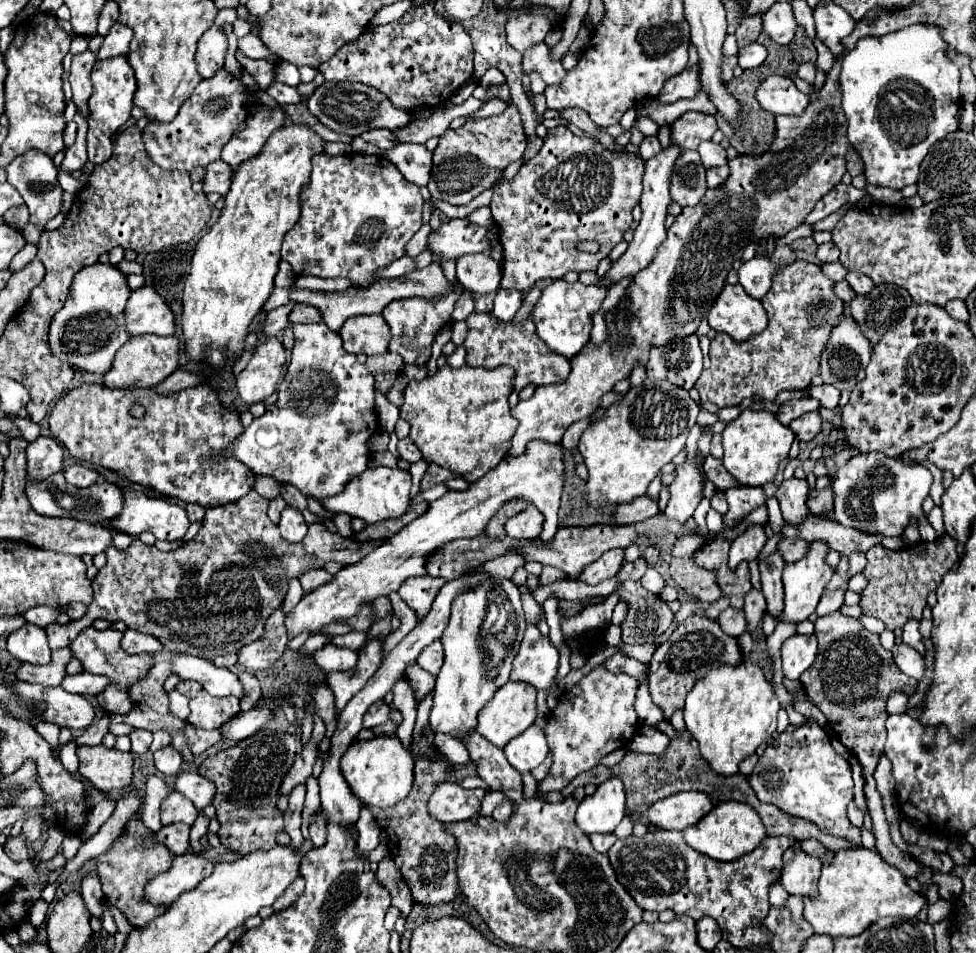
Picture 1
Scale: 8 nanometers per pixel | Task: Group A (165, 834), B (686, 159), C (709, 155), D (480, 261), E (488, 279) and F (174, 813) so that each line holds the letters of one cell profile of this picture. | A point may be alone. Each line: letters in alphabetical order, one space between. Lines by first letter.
A
B
C
D E
F

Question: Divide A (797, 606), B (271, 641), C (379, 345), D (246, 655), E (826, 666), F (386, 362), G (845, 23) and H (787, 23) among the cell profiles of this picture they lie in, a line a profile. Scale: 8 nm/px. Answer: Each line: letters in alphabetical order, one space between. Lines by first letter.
A
B D
C
E
F
G
H

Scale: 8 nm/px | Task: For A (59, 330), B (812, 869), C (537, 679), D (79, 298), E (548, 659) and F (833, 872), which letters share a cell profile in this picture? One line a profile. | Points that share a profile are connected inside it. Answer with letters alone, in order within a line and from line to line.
A D
B
C E
F

